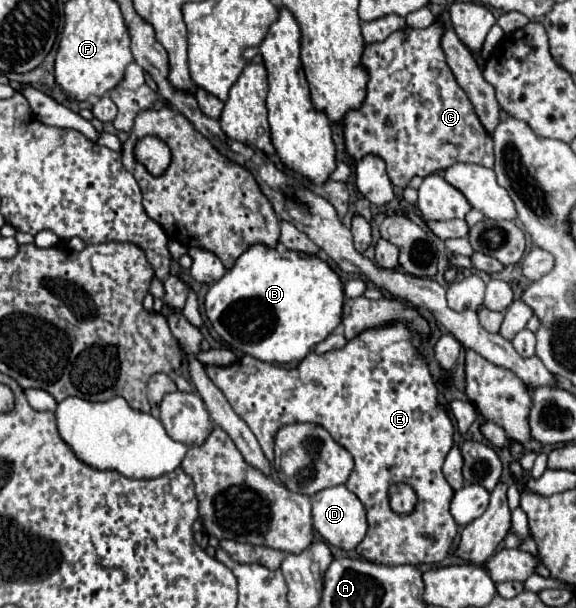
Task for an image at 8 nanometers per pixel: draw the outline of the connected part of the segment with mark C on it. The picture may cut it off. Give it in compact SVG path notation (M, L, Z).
M435 20L429 28L401 28L385 42L367 44L361 66L369 74L367 96L357 110L343 118L345 150L353 160L375 154L387 164L391 182L405 188L413 176L443 172L457 162L493 168L493 140L481 126L467 94L455 82L441 48L445 26Z

